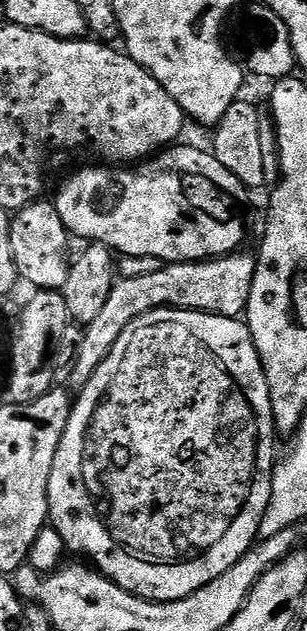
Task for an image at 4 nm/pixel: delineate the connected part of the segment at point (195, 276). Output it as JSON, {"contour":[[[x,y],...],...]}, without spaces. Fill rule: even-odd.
{"contour":[[[237,251],[229,253],[227,257],[218,257],[206,261],[181,261],[179,263],[165,264],[158,271],[141,277],[125,277],[117,280],[110,291],[110,299],[106,299],[106,307],[94,320],[87,322],[84,338],[78,343],[77,369],[75,380],[83,383],[91,379],[94,371],[114,352],[117,345],[121,344],[128,325],[134,319],[138,319],[143,313],[149,313],[152,309],[189,309],[199,313],[219,313],[221,315],[240,315],[247,310],[250,299],[250,287],[254,283],[256,274],[256,257],[253,254]]]}

